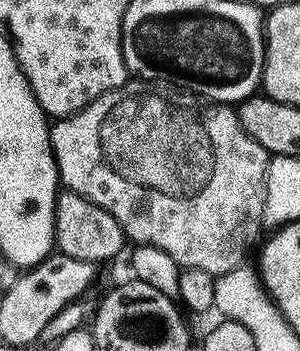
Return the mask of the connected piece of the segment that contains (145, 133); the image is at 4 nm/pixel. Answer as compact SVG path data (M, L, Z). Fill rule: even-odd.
M130 81L125 86L102 95L100 99L94 101L78 115L71 115L67 119L54 122L51 127L51 146L53 158L57 161L57 174L60 182L70 192L89 199L96 206L101 206L107 213L113 214L115 221L125 231L126 236L132 242L134 239L134 244L163 249L163 253L170 255L184 270L211 273L214 277L236 271L242 266L241 262L248 257L253 242L260 237L261 231L263 232L267 179L209 179L213 145L211 145L211 135L207 131L209 125L205 123L205 118L201 115L202 108L196 107L193 103L184 103L184 101L178 101L176 105L171 105L171 97L166 93L156 91L156 89L161 90L145 81Z

